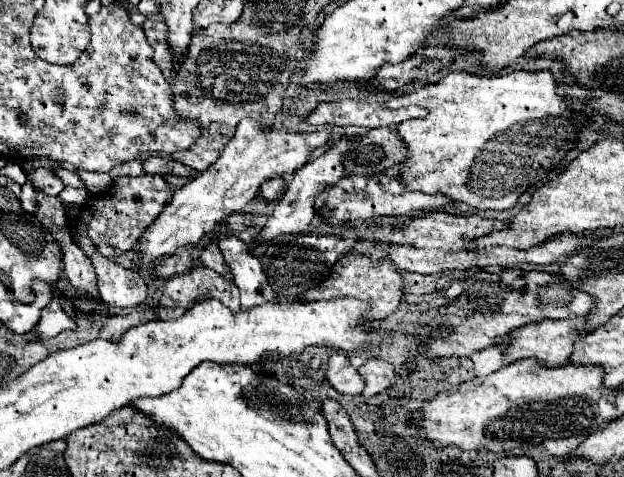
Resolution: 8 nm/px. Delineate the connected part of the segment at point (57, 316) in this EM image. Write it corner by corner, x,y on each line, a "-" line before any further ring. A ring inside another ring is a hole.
51,302
41,310
41,318
33,328
33,332
37,338
51,338
51,336
57,336
61,330
75,330
75,328
77,328
75,316
67,314
59,306
59,302

